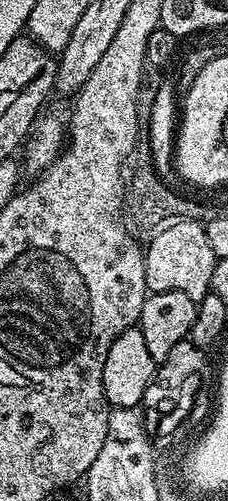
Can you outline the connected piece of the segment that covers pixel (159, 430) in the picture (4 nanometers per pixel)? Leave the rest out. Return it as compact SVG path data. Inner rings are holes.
M189 339L176 343L168 359L157 362L154 377L142 396L142 416L146 419L146 432L155 438L169 439L180 423L190 416L193 401L201 387L203 368L208 363L207 350L193 345Z

